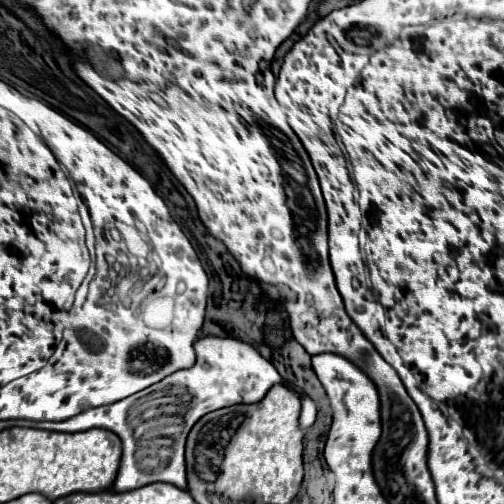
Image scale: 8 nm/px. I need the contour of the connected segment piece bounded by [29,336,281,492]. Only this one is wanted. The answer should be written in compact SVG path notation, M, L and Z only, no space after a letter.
M203 336L195 342L195 354L197 362L191 368L179 370L117 404L85 408L85 412L65 422L31 422L29 426L55 432L81 432L99 426L119 434L123 440L123 458L113 486L117 492L135 490L149 482L169 482L187 490L185 440L193 424L207 412L225 406L255 404L273 384L281 382L275 366L263 358L257 348L237 338Z

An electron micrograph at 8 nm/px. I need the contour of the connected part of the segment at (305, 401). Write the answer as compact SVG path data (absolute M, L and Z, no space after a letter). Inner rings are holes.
M305 396L301 401L299 426L301 426L303 430L307 430L309 426L313 426L313 422L315 422L315 416L317 416L315 402L313 402L311 398L307 398L307 396Z

